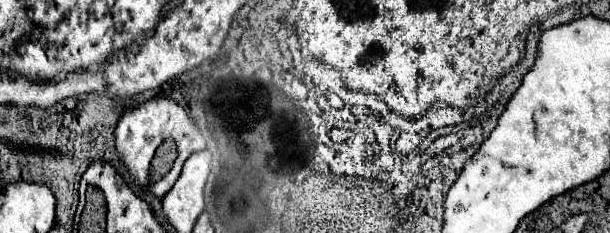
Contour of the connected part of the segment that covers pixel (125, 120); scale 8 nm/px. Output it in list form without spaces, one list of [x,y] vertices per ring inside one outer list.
[[[155,98],[155,100],[149,100],[145,104],[141,104],[137,110],[131,110],[131,112],[125,112],[115,128],[115,152],[119,156],[119,160],[125,164],[129,176],[141,186],[141,188],[147,188],[147,170],[149,170],[149,162],[157,150],[159,144],[163,144],[165,140],[173,140],[177,144],[177,158],[173,162],[173,168],[167,176],[163,176],[159,182],[151,184],[151,194],[155,198],[163,198],[167,194],[167,190],[171,190],[171,186],[175,184],[175,180],[179,178],[181,174],[181,166],[183,162],[195,154],[195,152],[201,152],[205,148],[205,140],[199,132],[199,128],[193,124],[191,116],[187,114],[187,110],[177,104],[175,100],[169,100],[169,98]]]

